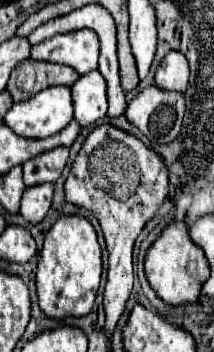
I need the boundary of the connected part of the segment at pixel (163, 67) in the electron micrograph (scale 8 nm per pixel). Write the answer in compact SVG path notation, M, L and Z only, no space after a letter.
M171 51L161 61L157 73L155 73L155 85L169 91L183 93L189 83L189 61L183 53Z

